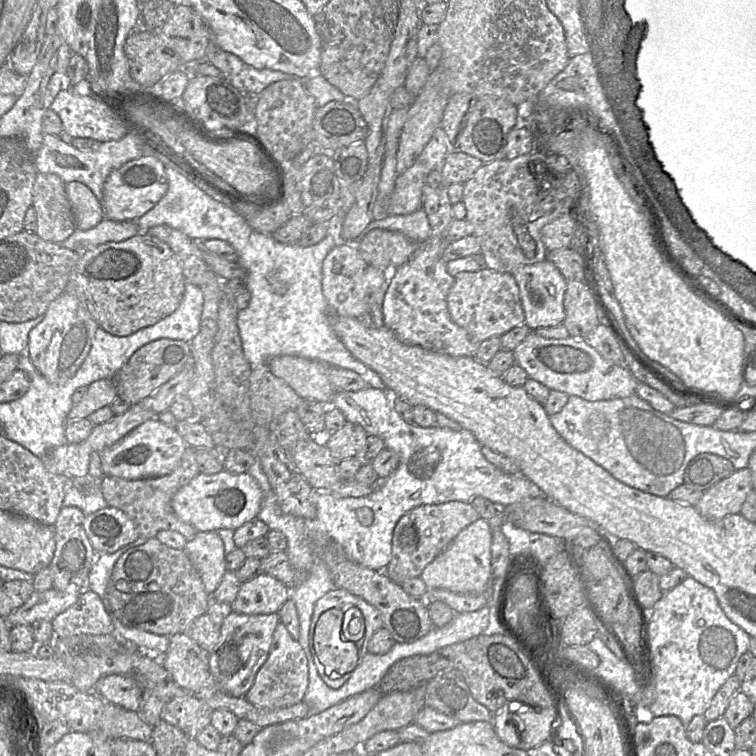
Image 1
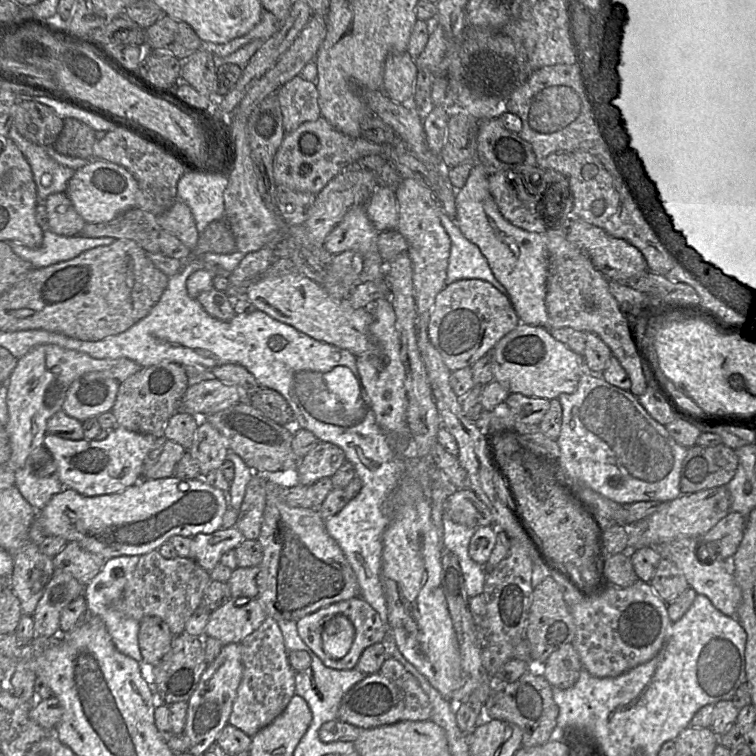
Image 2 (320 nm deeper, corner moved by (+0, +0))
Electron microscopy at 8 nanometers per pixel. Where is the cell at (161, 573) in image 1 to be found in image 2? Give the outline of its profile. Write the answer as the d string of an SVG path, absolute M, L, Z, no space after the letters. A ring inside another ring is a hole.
M153 550L140 556L122 597L113 602L113 609L138 622L146 617L158 616L167 623L175 637L185 632L185 624L201 605L204 590L210 581L209 572L193 559L180 556L167 559L158 550Z

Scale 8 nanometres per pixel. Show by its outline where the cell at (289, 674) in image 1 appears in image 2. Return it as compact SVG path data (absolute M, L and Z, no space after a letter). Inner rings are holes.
M267 617L257 630L240 642L243 674L228 723L253 737L272 723L295 694L295 674L278 622Z

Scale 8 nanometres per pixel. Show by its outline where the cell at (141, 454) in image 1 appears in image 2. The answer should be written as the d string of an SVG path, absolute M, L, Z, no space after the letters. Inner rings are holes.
M117 426L102 441L68 440L46 434L43 446L52 454L59 479L65 489L73 489L81 495L93 497L118 493L141 479L142 467L157 436L141 434Z

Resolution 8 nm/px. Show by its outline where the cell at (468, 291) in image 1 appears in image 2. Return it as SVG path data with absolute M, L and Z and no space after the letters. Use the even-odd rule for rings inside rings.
M480 279L458 280L446 285L436 296L427 333L446 367L456 371L471 367L519 325L520 320L507 295Z

